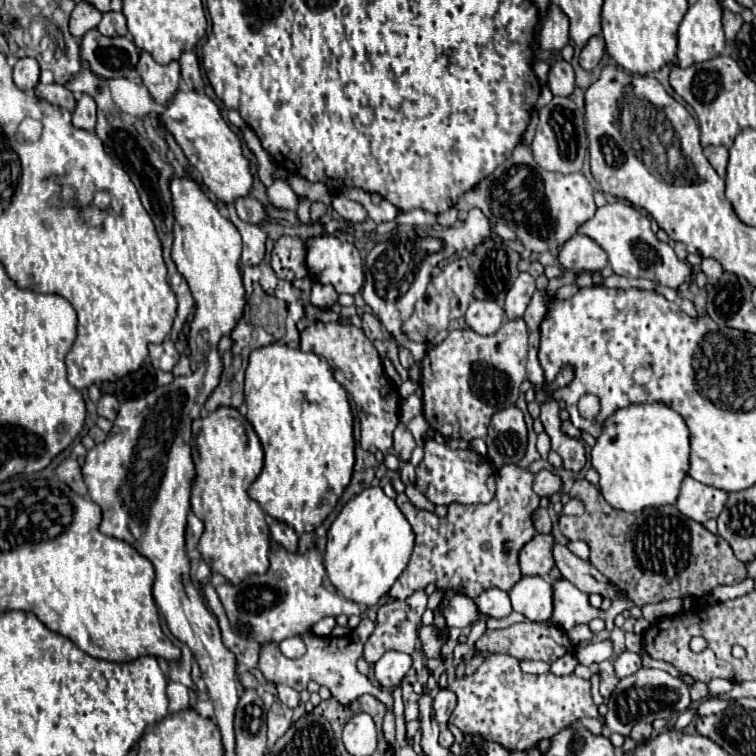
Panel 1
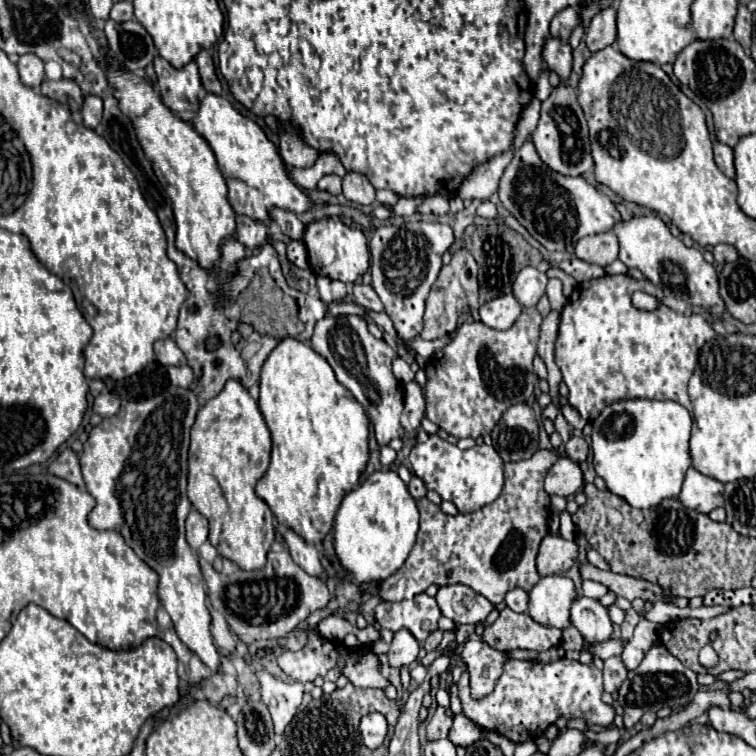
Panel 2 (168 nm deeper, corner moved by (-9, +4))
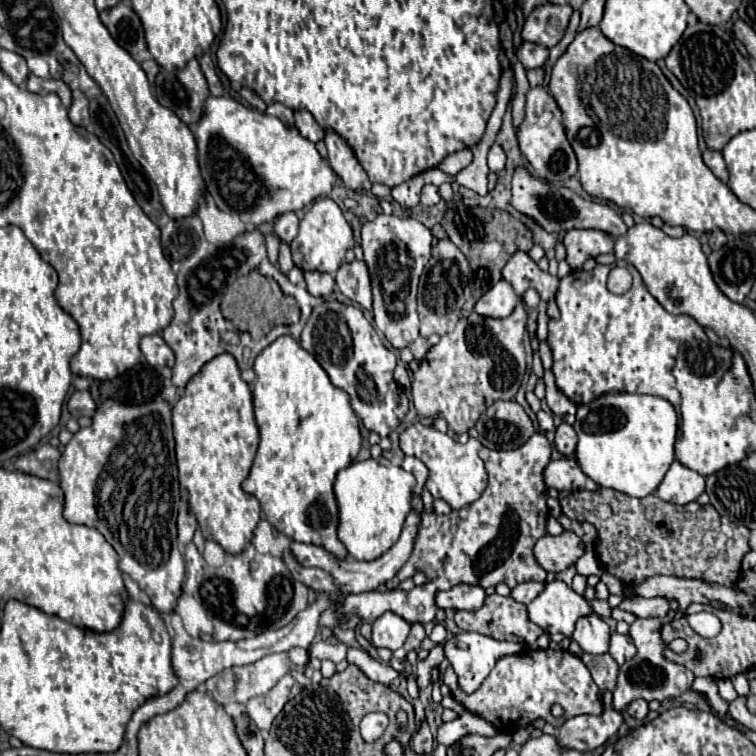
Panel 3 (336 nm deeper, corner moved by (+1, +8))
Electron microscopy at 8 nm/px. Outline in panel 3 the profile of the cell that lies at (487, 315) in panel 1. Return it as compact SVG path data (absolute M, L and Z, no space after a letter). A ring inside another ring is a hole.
M502 278L498 284L494 284L492 290L488 290L474 306L474 310L482 316L490 318L508 318L520 298L516 296L514 288Z

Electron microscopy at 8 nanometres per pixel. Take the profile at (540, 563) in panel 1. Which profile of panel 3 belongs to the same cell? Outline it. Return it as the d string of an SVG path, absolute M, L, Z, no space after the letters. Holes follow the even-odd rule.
M564 530L560 536L546 534L544 538L536 542L536 548L534 548L534 556L546 572L566 570L582 554L584 554L582 540L574 532L568 532L568 530Z

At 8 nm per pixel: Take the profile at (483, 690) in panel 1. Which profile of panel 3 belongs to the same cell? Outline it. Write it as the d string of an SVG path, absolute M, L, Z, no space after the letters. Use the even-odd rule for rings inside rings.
M526 650L520 654L504 656L496 662L492 672L486 676L482 686L466 694L458 686L458 678L454 670L448 666L442 674L442 682L452 690L452 696L470 712L488 720L498 732L514 734L520 726L532 724L536 718L544 718L552 726L560 726L564 720L578 714L602 714L604 704L594 684L588 668L582 660L568 650ZM560 704L564 708L562 718L554 718L550 714L550 706Z

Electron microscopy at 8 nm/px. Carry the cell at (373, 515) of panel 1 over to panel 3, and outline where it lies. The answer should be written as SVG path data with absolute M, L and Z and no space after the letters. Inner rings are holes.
M368 458L362 462L352 462L348 468L342 468L336 474L334 482L334 494L340 508L340 526L338 526L338 538L348 548L350 556L356 560L374 560L382 556L400 536L402 524L410 512L410 500L412 500L412 488L414 488L414 476L406 472L400 466L394 466L388 458Z

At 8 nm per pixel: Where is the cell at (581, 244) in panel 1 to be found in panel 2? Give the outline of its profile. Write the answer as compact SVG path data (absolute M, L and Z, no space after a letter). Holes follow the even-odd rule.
M610 230L594 236L586 236L576 244L574 254L584 262L608 266L618 258L618 240Z

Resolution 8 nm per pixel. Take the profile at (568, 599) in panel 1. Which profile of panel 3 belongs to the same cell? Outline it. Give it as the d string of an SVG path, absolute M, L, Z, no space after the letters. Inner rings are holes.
M590 614L582 620L578 620L572 640L576 640L578 646L588 654L606 654L608 640L610 640L608 624L602 622L596 614Z

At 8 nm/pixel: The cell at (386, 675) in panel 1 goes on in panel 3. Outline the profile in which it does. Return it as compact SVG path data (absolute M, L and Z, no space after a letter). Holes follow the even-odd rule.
M394 612L382 614L372 624L372 640L374 640L376 648L398 650L406 642L408 632L410 632L410 624Z

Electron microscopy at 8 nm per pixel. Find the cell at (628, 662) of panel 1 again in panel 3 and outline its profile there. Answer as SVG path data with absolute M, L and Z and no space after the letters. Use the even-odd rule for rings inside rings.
M614 632L610 638L610 656L618 662L618 666L622 666L634 654L636 654L636 646L630 640L630 636L622 636L622 634Z

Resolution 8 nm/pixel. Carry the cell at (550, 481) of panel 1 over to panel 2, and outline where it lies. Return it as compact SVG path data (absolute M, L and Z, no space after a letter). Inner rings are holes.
M558 458L558 462L548 470L546 480L544 480L544 490L552 496L574 496L576 490L580 490L584 484L582 480L582 470L574 460L568 458Z

